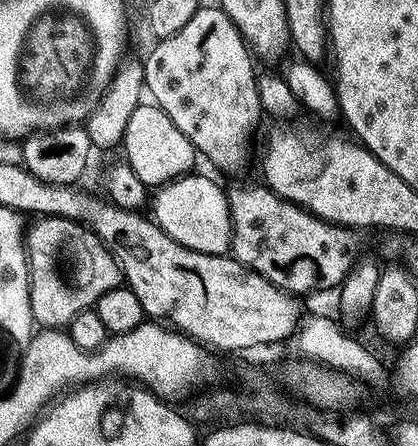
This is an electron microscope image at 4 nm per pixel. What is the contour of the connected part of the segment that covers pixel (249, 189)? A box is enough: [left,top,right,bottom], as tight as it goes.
[226,184,364,295]

